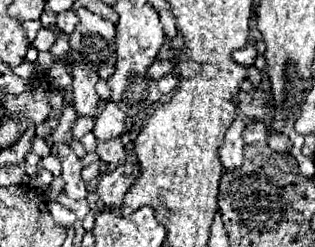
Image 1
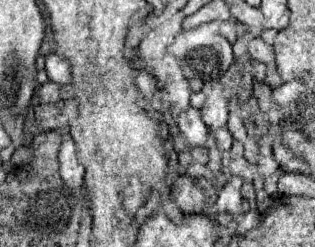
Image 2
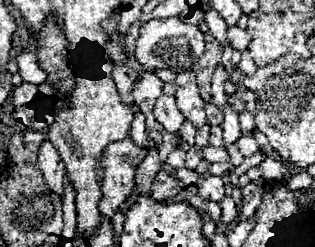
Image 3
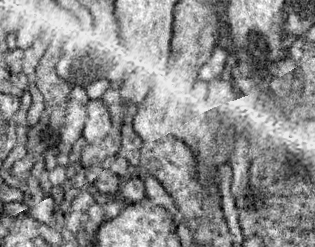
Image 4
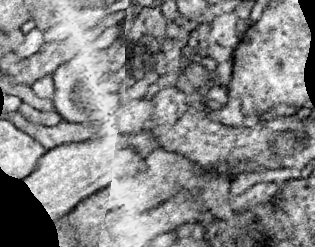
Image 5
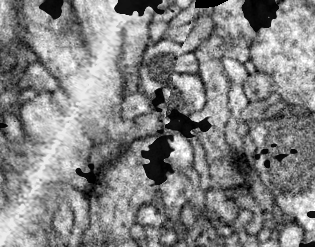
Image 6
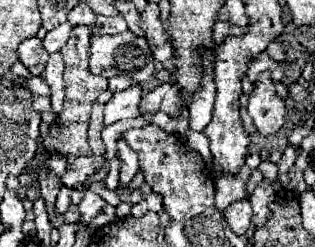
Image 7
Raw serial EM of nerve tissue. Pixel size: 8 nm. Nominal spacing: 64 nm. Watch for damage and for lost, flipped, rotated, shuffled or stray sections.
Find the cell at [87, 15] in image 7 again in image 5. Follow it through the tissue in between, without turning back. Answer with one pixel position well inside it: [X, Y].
[12, 64]

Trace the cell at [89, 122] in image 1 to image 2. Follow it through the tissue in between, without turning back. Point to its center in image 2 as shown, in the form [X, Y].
[224, 141]

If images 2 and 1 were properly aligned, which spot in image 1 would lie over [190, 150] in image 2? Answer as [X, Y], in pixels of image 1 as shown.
[113, 140]

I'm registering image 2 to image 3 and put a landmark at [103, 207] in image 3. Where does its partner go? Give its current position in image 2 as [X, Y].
[120, 212]

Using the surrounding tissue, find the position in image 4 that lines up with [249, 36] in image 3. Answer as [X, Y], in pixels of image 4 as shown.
[8, 59]

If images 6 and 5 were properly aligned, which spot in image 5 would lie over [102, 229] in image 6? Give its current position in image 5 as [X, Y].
[259, 153]

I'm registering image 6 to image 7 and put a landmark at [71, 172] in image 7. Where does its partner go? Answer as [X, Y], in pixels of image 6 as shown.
[229, 207]

